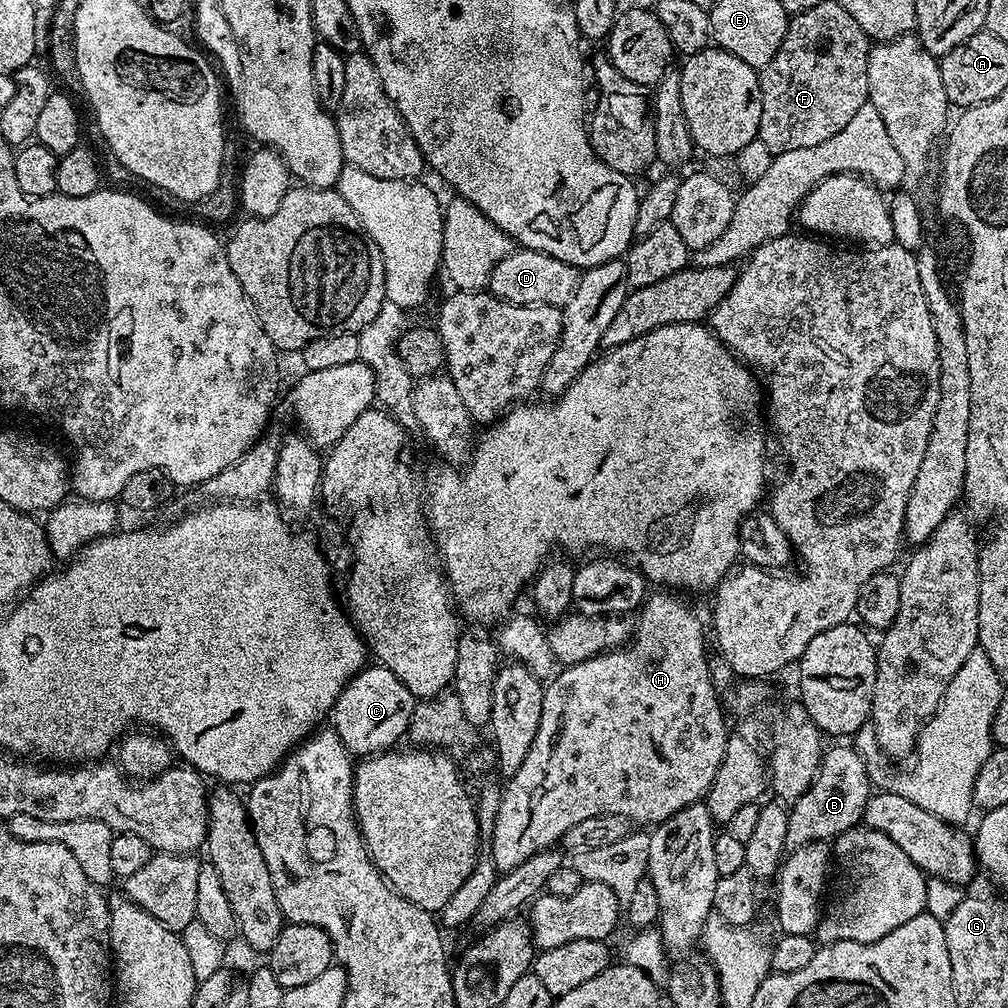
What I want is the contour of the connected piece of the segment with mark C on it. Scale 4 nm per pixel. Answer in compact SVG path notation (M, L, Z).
M365 666L356 676L351 676L338 698L334 702L330 713L330 727L336 731L338 738L342 738L342 746L346 746L349 756L353 758L367 758L381 752L395 749L401 739L407 737L410 718L414 714L418 701L401 680L389 670L379 666Z

